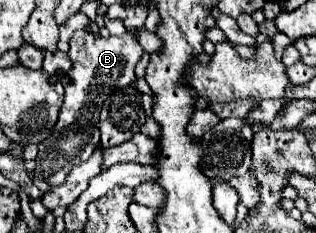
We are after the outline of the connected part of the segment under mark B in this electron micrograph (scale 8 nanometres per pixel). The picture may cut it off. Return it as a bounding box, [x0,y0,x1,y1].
[37,29,143,187]

